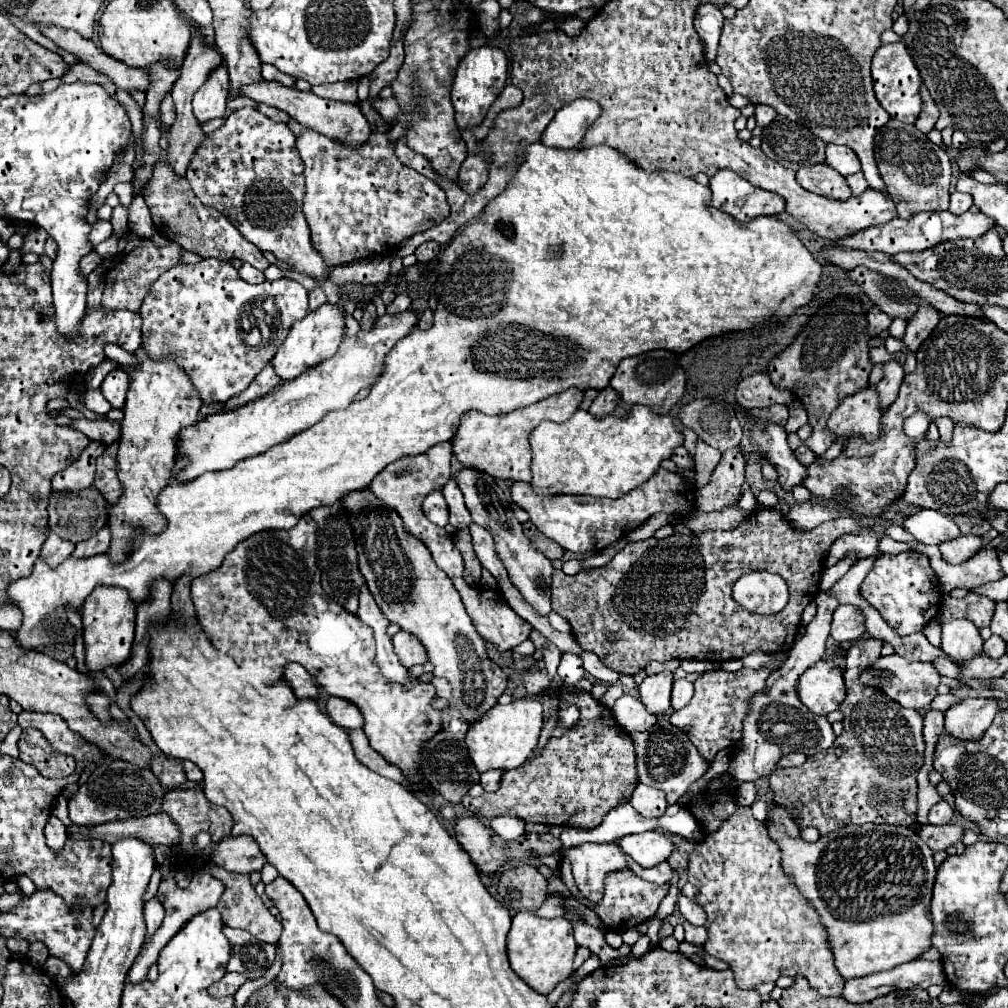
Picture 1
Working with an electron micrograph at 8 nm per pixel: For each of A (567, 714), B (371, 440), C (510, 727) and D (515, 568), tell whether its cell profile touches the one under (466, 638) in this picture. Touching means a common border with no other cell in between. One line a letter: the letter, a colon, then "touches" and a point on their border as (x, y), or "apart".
A: apart
B: touches (353, 491)
C: touches (484, 714)
D: apart

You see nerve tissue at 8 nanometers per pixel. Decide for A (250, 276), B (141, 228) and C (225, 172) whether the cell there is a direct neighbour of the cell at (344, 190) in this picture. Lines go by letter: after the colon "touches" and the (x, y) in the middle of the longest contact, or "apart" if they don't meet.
A: apart
B: apart
C: touches (302, 204)

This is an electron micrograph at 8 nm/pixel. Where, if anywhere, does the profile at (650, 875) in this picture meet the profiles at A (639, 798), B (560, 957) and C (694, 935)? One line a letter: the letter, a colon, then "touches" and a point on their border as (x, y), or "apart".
A: apart
B: apart
C: apart

